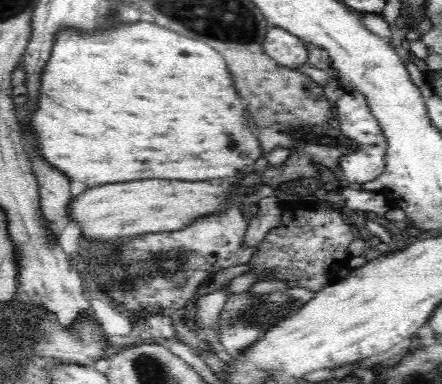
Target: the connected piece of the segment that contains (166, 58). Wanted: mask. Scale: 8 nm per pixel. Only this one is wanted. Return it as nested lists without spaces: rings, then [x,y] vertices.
[[[137,22],[127,24],[111,30],[99,30],[97,34],[73,34],[73,32],[61,32],[57,38],[57,44],[53,48],[51,60],[47,62],[43,84],[41,84],[41,98],[39,108],[31,122],[39,144],[43,158],[65,172],[73,182],[83,182],[85,186],[93,184],[107,184],[107,182],[127,182],[127,180],[143,180],[143,178],[167,178],[167,180],[211,180],[211,178],[225,178],[241,174],[249,164],[253,164],[257,158],[261,158],[263,150],[259,140],[253,136],[249,122],[245,118],[245,106],[241,104],[241,96],[237,94],[231,74],[227,70],[227,62],[221,54],[217,54],[213,48],[189,40],[185,36],[179,36],[175,32],[169,32],[161,26],[149,24],[149,22]]]

